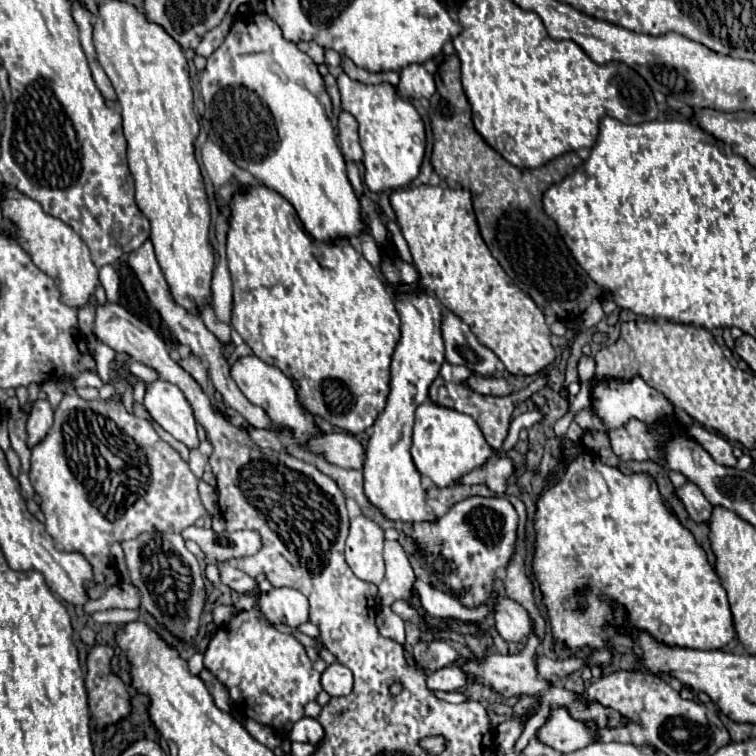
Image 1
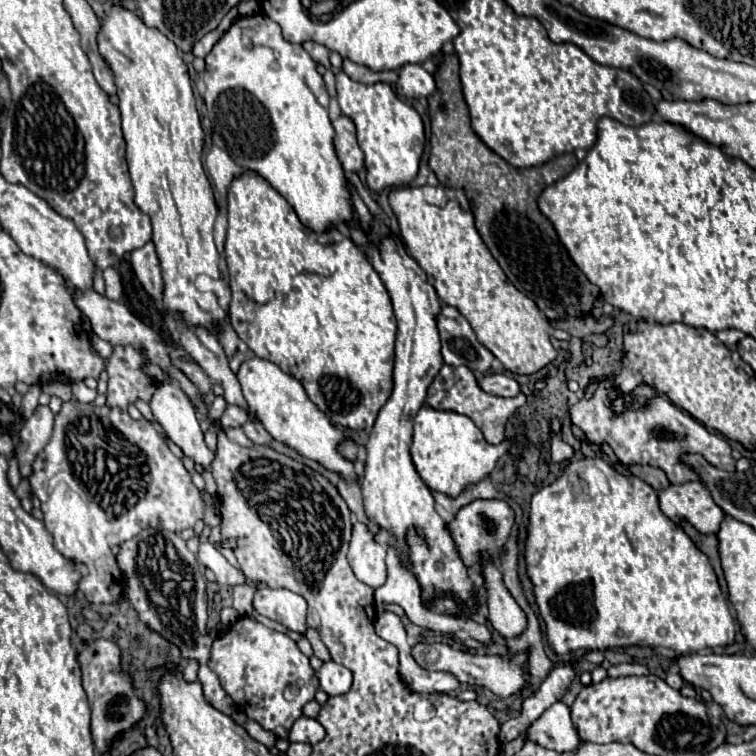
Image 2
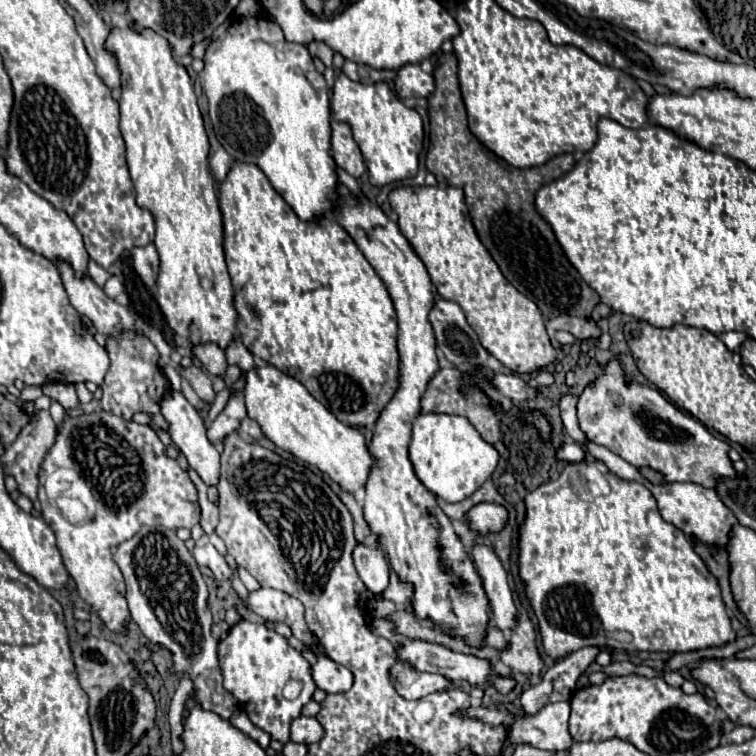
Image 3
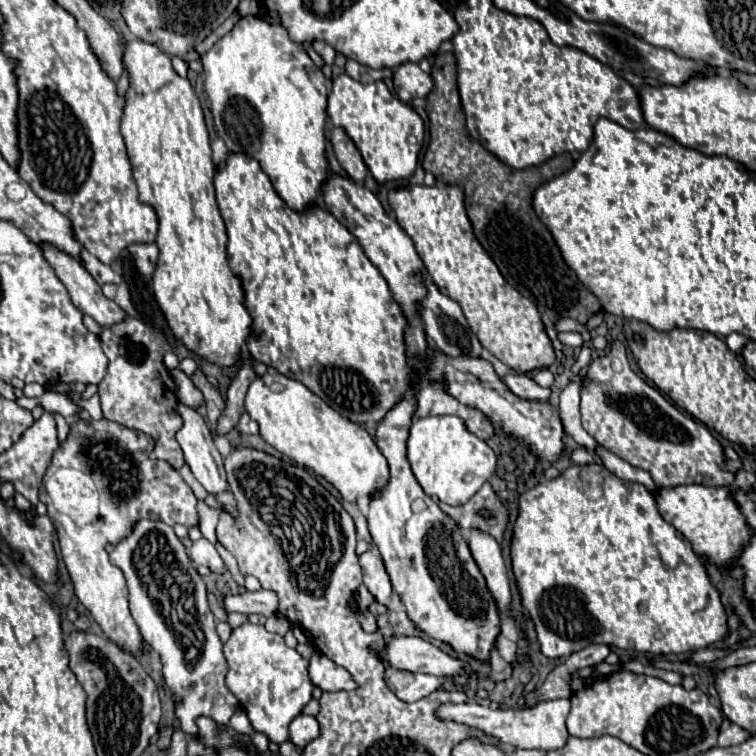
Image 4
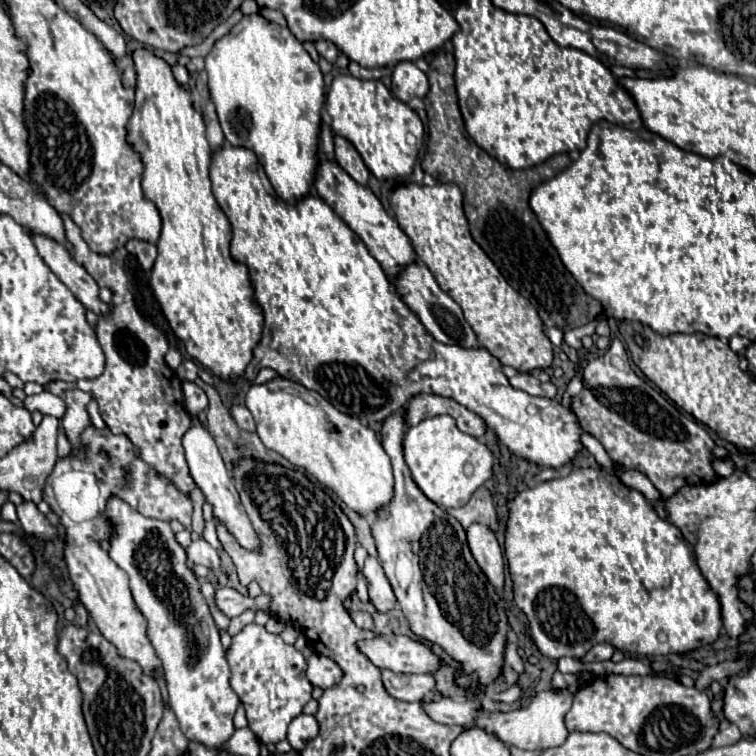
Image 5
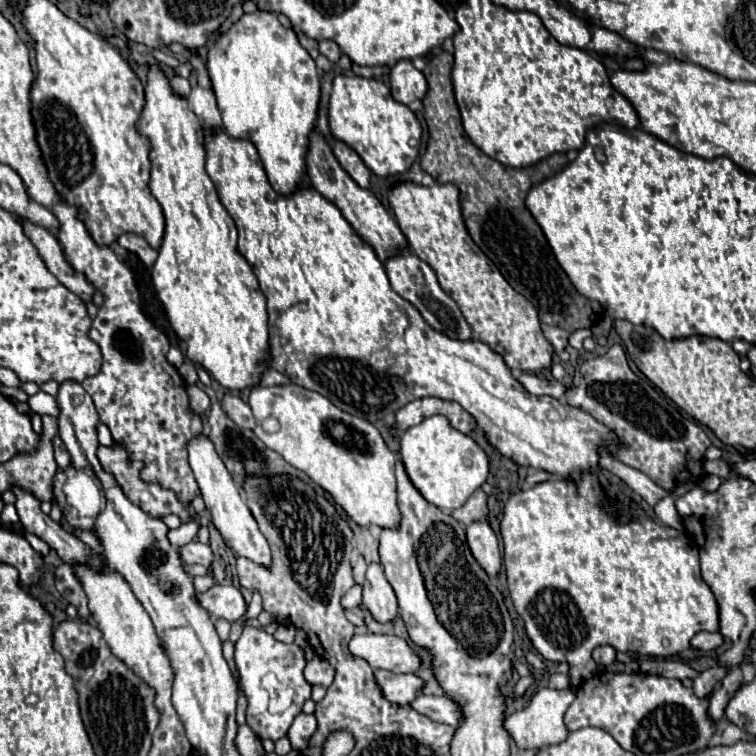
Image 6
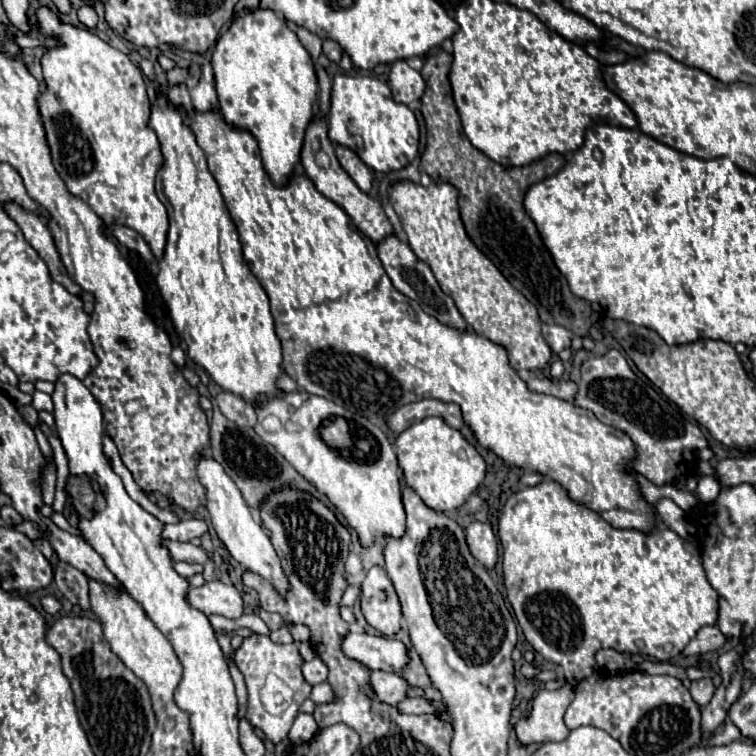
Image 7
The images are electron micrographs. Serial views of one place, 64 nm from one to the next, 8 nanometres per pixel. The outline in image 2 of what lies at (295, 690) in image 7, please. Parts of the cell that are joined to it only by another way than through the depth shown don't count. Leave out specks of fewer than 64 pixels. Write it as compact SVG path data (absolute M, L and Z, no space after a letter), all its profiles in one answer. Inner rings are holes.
M240 616L214 640L208 666L218 674L230 698L238 706L246 706L244 714L278 738L288 738L292 724L302 716L302 706L314 700L320 688L314 668L298 650L296 642L250 616Z

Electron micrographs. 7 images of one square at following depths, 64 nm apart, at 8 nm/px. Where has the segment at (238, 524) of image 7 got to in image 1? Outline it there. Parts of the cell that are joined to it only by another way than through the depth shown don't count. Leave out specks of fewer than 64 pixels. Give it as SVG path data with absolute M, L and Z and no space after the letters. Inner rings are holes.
M154 380L146 384L144 408L176 440L184 442L188 448L198 446L192 408L176 384L166 380Z

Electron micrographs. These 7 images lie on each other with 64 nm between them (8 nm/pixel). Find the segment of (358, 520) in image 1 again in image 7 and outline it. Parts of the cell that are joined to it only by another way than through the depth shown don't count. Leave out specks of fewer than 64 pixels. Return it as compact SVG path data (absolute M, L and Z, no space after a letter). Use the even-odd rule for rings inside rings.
M372 566L366 572L360 604L366 620L384 636L394 636L400 630L400 602L384 568Z

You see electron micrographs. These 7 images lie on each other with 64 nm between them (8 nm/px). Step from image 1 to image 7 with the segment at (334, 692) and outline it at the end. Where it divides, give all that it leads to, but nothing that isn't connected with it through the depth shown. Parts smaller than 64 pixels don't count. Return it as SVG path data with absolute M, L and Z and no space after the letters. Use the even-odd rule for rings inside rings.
M314 658L310 662L304 662L302 672L304 672L304 680L308 684L312 684L312 686L328 680L328 668L326 668L326 664L320 658Z

